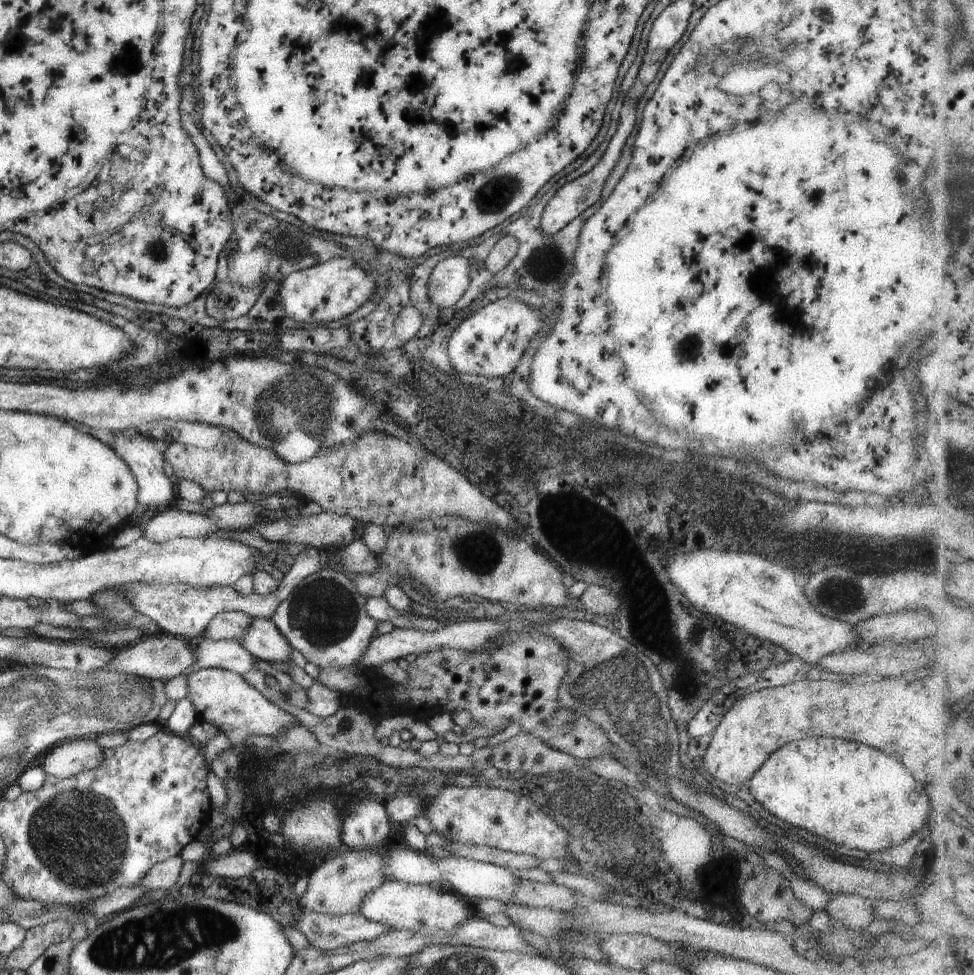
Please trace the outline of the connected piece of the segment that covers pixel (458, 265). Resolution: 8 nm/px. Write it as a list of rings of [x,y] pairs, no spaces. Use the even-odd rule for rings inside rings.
[[[450,252],[449,258],[445,257],[443,260],[437,262],[430,272],[428,281],[426,282],[426,295],[428,296],[428,299],[434,305],[441,307],[442,309],[454,305],[461,298],[461,295],[465,292],[465,290],[467,290],[470,283],[470,274],[471,268],[469,260],[465,260],[465,258],[460,257],[458,254],[451,256]]]

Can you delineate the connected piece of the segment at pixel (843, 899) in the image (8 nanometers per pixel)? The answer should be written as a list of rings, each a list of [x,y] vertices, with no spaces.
[[[831,895],[825,912],[836,923],[848,928],[865,928],[872,922],[874,901],[856,895]]]

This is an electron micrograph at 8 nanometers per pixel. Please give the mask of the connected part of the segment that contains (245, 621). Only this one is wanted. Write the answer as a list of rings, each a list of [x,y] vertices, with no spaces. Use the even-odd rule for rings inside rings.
[[[221,611],[215,614],[207,623],[204,637],[218,641],[233,639],[239,641],[245,634],[246,628],[251,624],[252,618],[239,611]]]

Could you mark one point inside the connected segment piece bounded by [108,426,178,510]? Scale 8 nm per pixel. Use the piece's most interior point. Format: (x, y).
(143, 455)

